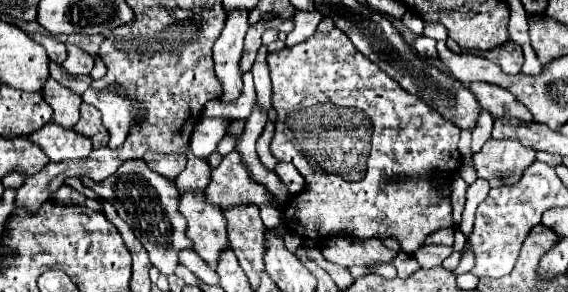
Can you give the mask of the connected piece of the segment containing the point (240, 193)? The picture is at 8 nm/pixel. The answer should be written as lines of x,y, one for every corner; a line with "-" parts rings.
232,150
230,154
226,154
224,160
220,162
220,166
216,166
212,170
212,180
206,188
206,198
208,198
208,202
218,204
218,206
234,206
234,204
252,202
260,208
260,216
262,216
262,222
266,228
278,228
282,224
282,210
274,208
274,196
268,192
266,186
252,180
250,170
248,170
248,166
244,166
242,154
238,150

